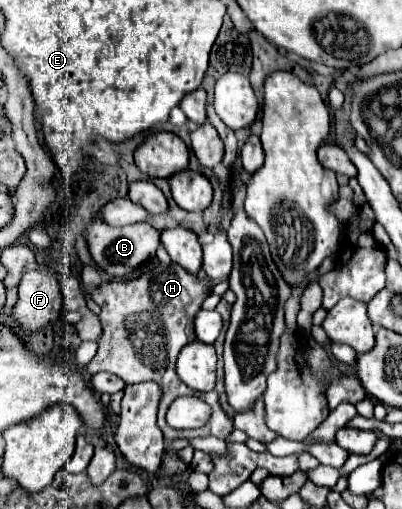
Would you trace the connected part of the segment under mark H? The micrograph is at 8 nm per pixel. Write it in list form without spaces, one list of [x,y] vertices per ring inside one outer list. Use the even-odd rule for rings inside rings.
[[[153,261],[145,271],[139,271],[139,277],[129,279],[125,283],[105,283],[99,289],[91,291],[91,299],[101,307],[101,323],[103,323],[103,337],[99,341],[97,355],[91,359],[87,365],[87,371],[99,373],[107,371],[117,377],[121,377],[127,385],[133,383],[143,383],[143,381],[155,381],[161,385],[161,403],[159,403],[159,427],[165,435],[165,439],[181,439],[181,437],[207,437],[215,435],[219,439],[227,439],[229,433],[233,431],[231,419],[225,415],[225,411],[219,405],[217,391],[209,393],[195,393],[191,391],[185,383],[179,381],[175,373],[175,361],[179,351],[195,341],[195,331],[193,331],[193,319],[195,313],[201,311],[203,299],[211,293],[211,281],[199,281],[197,275],[187,273],[183,267],[171,263],[163,265],[159,261]],[[179,395],[199,395],[205,399],[211,407],[211,421],[201,427],[201,429],[187,429],[187,431],[177,431],[167,425],[165,413],[169,405],[179,397]]]

